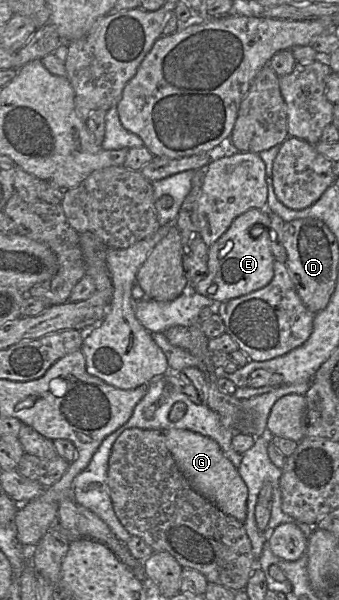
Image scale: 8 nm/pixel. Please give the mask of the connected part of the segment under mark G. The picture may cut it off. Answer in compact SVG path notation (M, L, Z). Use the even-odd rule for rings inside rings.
M164 430L165 444L191 488L227 515L244 523L247 517L248 488L237 467L224 455L219 444L204 435L185 430Z

